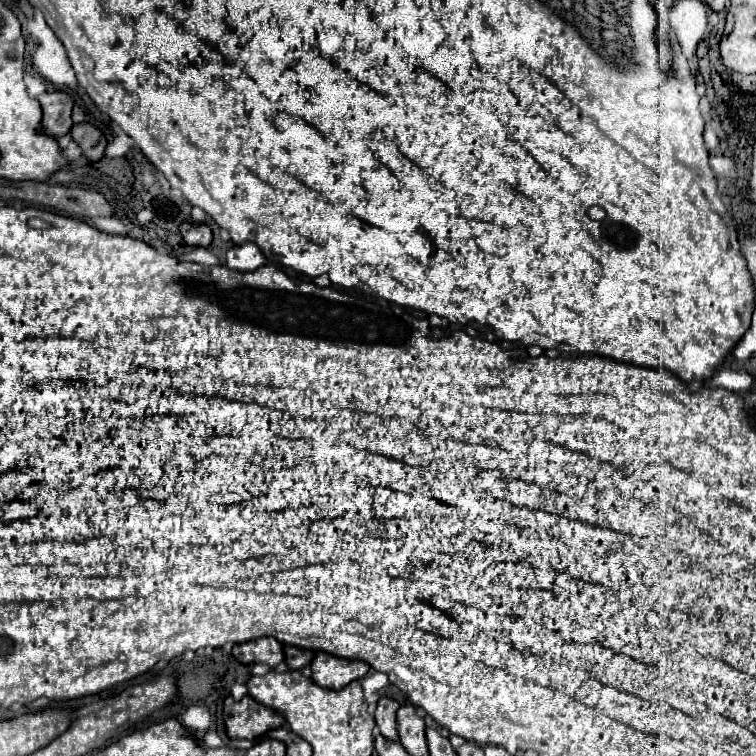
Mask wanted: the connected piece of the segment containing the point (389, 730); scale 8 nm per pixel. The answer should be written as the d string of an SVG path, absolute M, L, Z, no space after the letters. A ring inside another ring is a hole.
M380 698L378 700L378 708L374 712L376 724L382 732L382 736L386 736L388 740L398 742L398 730L396 730L396 710L400 708L400 704L392 698Z

